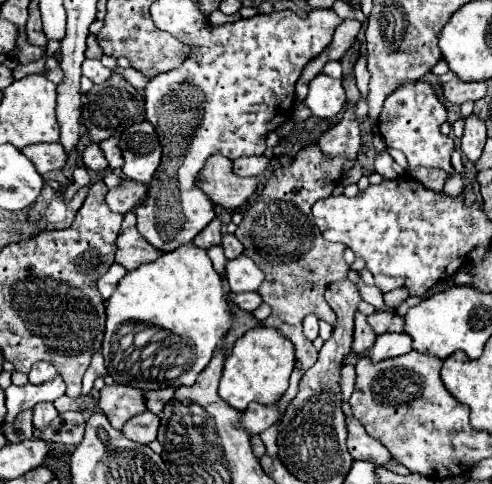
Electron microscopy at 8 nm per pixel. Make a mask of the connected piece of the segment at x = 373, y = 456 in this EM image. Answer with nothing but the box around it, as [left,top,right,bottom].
[346,418,392,466]

